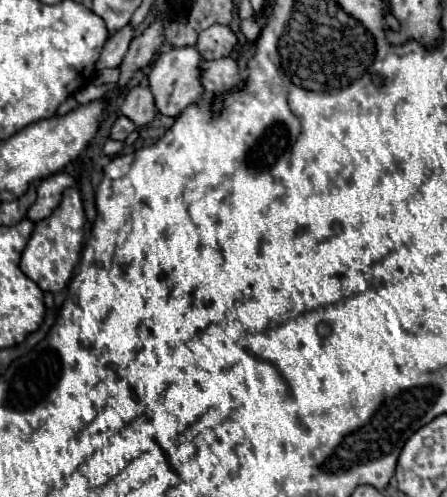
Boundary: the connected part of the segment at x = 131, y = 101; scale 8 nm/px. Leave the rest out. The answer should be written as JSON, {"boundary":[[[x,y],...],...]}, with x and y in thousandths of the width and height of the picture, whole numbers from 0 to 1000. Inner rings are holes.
{"boundary":[[[300,173],[277,197],[273,229],[286,233],[304,254],[327,254],[349,233],[345,221],[345,197],[327,173]]]}

